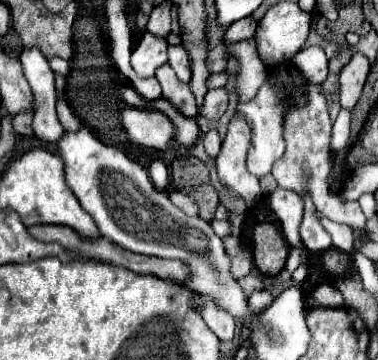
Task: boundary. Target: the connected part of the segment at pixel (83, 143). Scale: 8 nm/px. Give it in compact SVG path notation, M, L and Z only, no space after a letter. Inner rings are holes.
M79 129L77 133L69 133L65 131L65 135L61 137L61 141L57 143L59 147L59 155L65 163L65 173L67 173L67 183L71 187L71 191L77 195L77 199L81 201L83 209L87 209L91 213L91 217L95 219L99 231L103 237L107 237L111 243L115 243L117 247L121 249L127 249L127 251L133 251L133 253L141 253L141 255L153 255L153 257L167 257L167 259L181 259L185 263L189 263L193 267L193 275L191 279L187 279L185 283L205 295L211 295L215 297L223 309L227 309L233 317L241 319L247 319L251 317L249 315L249 309L247 309L247 301L245 301L245 295L241 291L241 287L237 285L237 281L233 279L231 271L229 271L229 259L227 259L227 253L223 251L223 243L221 239L213 233L211 225L199 217L189 217L185 215L181 209L177 209L167 193L165 187L167 187L167 179L169 179L169 168L164 161L156 159L152 160L148 164L148 173L145 171L145 167L141 167L137 161L131 161L129 157L125 157L123 151L119 151L117 147L109 147L109 145L103 145L89 129ZM152 170L168 170L168 175L157 175L152 173Z

